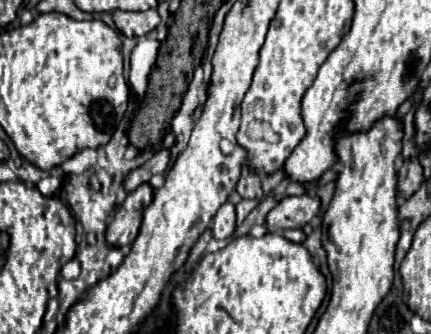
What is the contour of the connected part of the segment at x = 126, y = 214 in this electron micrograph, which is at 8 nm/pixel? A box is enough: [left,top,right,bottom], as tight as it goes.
[106,182,154,248]

